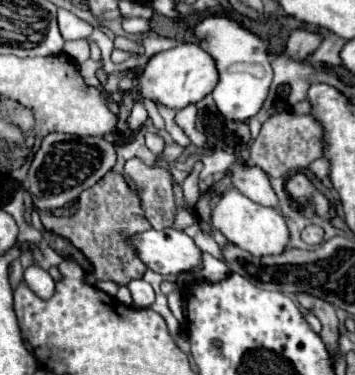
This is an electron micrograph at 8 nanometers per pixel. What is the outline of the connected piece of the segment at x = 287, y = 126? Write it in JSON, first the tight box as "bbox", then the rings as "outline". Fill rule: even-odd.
{"bbox":[246,112,324,178],"outline":[[[280,112],[270,116],[256,140],[250,146],[250,158],[246,160],[246,166],[258,166],[272,178],[288,176],[294,172],[304,170],[310,162],[324,156],[324,130],[322,124],[318,124],[318,118],[312,114],[296,114],[296,112]]]}

